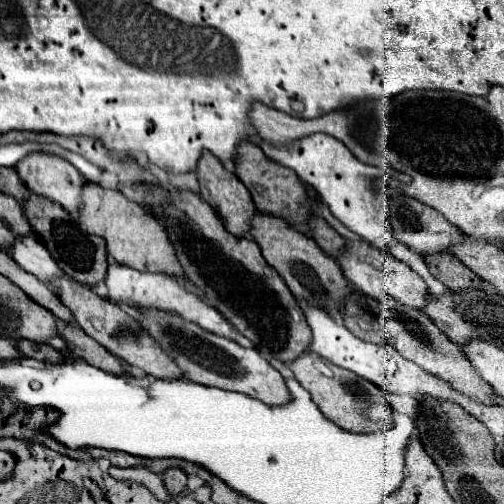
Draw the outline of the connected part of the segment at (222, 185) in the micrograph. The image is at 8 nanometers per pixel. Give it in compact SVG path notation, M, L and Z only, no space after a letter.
M202 151L198 167L196 167L196 177L200 183L200 197L216 211L216 215L220 217L224 227L230 233L234 233L236 237L244 237L244 233L248 233L248 229L250 229L250 217L256 213L254 201L252 201L248 189L244 187L244 183L234 173L226 171L224 165L210 151Z

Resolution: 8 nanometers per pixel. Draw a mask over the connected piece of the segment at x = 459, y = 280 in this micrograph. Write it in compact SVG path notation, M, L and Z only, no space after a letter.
M450 253L424 255L424 261L426 261L430 273L452 291L466 289L466 287L474 287L474 289L482 287L482 279L478 279L478 275L474 271L470 271L466 265L462 265L462 261L458 261Z

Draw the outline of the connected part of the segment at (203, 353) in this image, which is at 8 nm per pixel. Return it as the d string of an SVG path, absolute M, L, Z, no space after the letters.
M140 307L136 311L140 327L154 341L158 341L158 345L168 357L174 359L174 363L182 369L184 379L226 391L240 391L266 405L282 405L290 399L282 375L256 349L246 349L232 339L210 333L172 311L140 309Z

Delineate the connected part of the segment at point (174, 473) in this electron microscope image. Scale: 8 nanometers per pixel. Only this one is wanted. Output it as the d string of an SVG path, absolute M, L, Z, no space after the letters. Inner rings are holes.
M170 467L162 473L162 481L164 481L168 493L178 495L186 487L186 473L180 467Z

